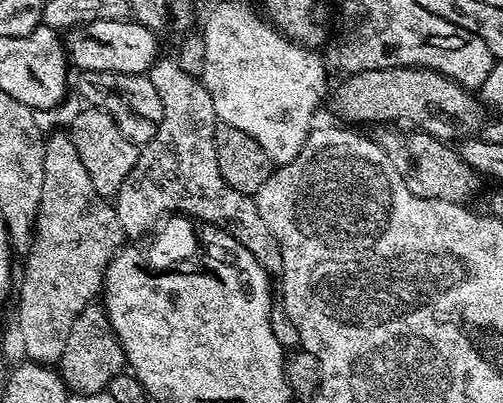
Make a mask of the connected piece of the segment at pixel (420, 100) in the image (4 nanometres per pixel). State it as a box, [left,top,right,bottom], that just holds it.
[333,67,486,141]

